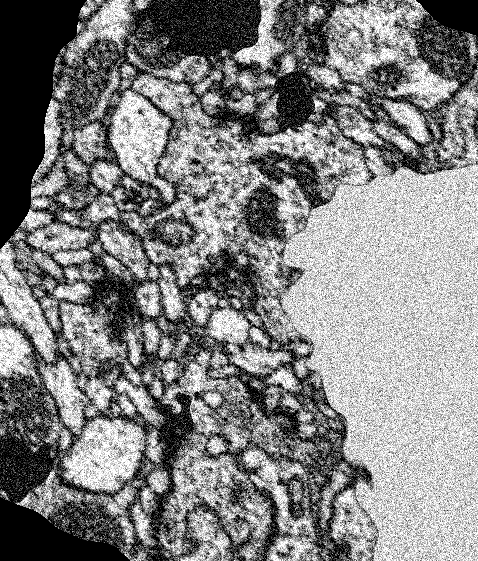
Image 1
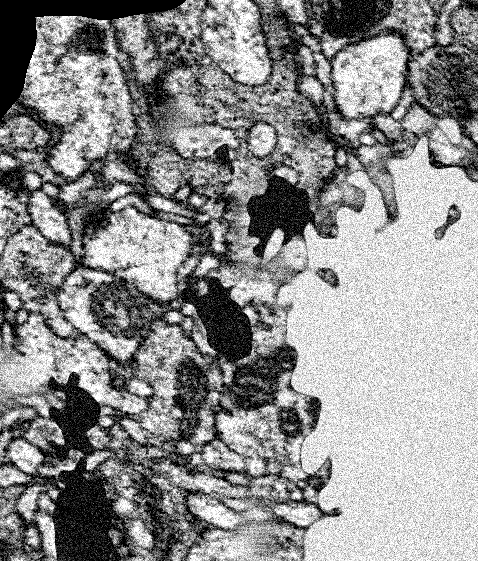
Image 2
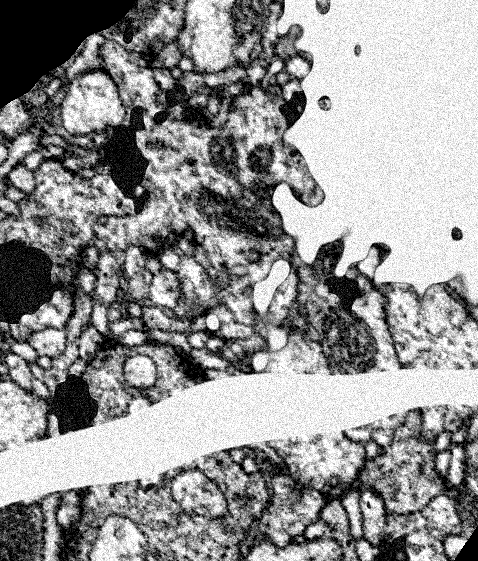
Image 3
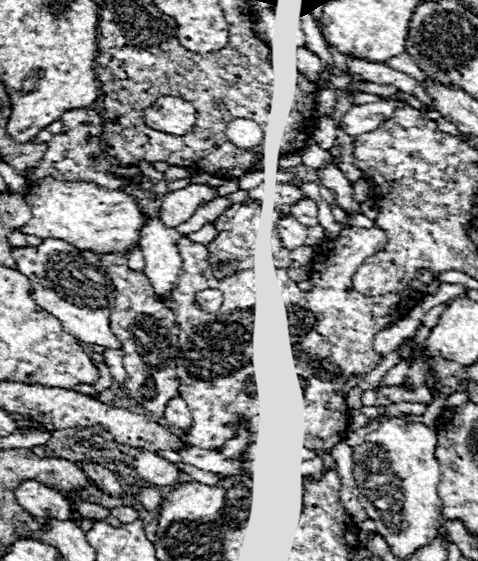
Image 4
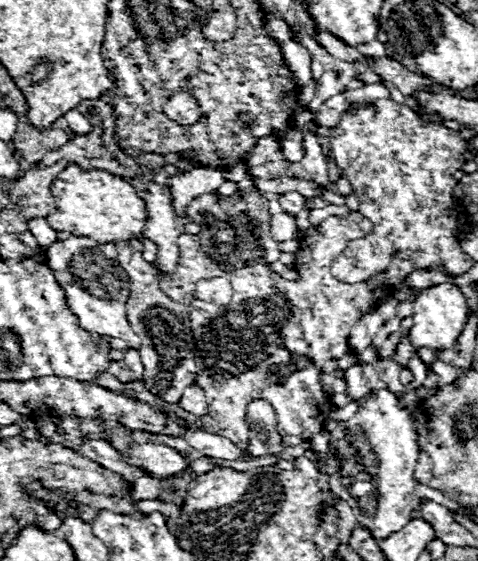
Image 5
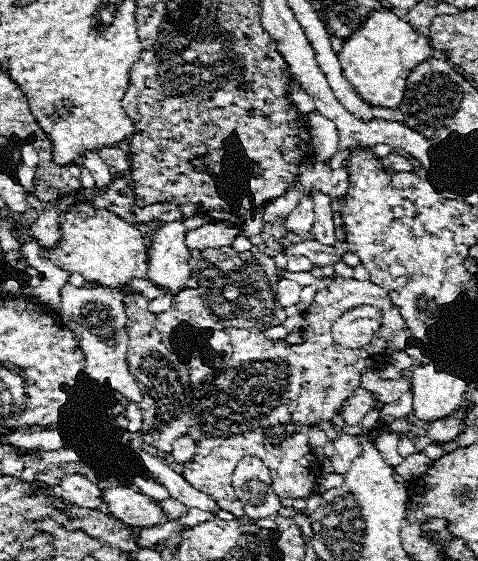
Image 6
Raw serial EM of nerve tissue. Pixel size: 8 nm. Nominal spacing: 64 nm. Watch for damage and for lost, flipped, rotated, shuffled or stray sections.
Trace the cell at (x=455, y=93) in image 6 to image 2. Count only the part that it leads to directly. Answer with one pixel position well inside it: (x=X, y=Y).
(x=456, y=84)

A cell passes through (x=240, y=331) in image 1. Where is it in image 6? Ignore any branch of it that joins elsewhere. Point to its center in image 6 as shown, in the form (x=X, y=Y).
(x=289, y=292)

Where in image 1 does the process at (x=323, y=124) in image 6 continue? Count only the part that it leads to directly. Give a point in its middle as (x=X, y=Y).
(x=158, y=479)

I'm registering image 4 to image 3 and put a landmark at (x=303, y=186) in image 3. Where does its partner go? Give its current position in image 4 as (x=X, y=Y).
(x=202, y=386)

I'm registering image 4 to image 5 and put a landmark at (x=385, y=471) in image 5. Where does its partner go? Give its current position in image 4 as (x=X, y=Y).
(x=410, y=483)

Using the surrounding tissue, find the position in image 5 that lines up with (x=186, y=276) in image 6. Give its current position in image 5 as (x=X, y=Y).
(x=178, y=222)

